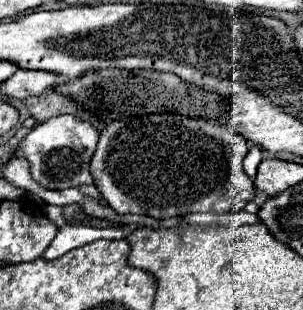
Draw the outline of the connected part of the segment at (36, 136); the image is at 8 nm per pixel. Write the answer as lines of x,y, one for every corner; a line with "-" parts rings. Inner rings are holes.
58,115
34,127
16,149
16,155
24,155
32,165
32,177
46,189
68,189
82,183
92,183
88,173
90,157
98,143
98,131
76,115

